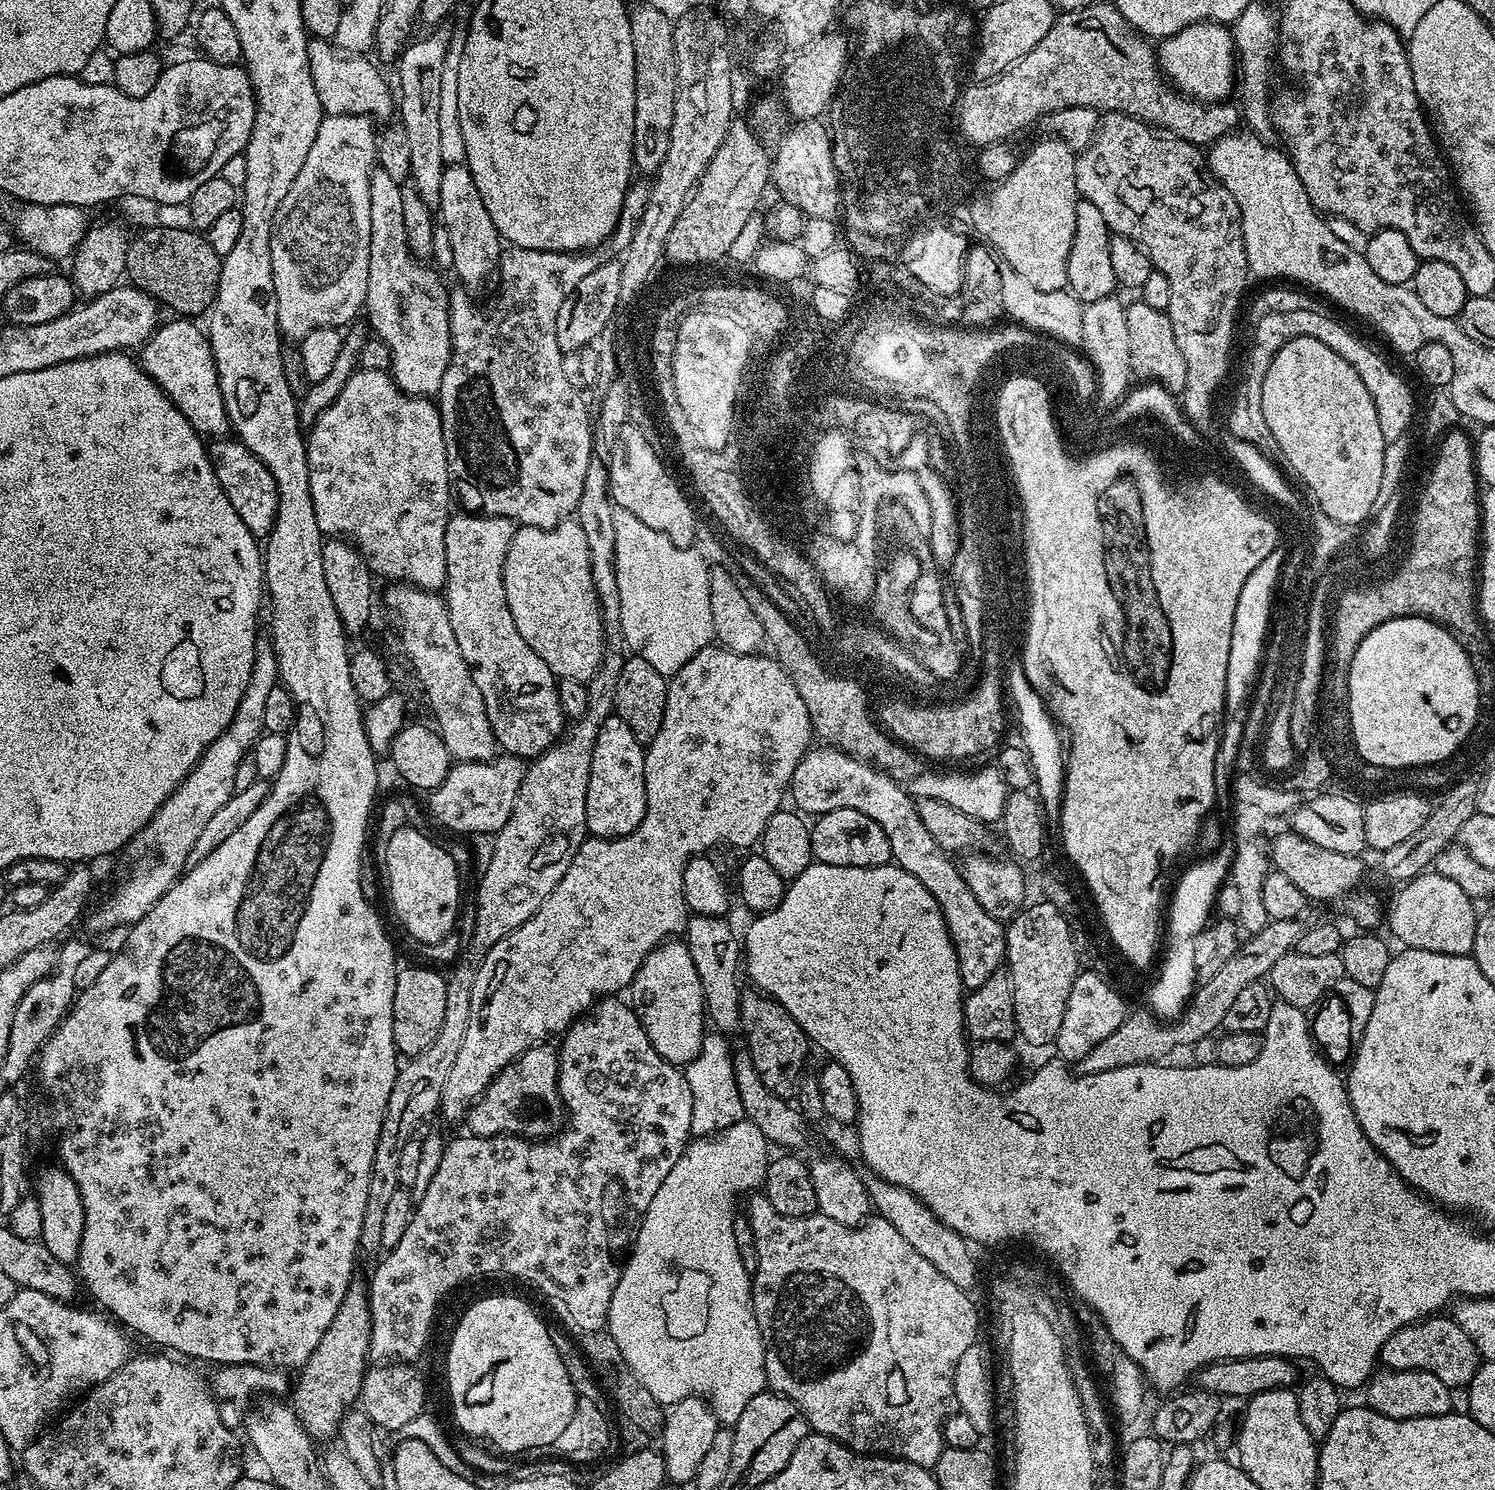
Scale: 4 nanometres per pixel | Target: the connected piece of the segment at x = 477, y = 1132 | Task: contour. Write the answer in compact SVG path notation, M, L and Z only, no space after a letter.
M551 1043L528 1048L513 1064L492 1079L492 1085L466 1113L467 1131L473 1136L522 1136L526 1140L552 1138L565 1127L566 1113L556 1085L560 1058Z

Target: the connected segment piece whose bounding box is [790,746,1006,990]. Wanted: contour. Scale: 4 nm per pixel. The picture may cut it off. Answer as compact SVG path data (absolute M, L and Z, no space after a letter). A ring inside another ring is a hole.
M809 747L792 775L790 800L797 804L793 805L801 813L812 812L813 817L830 810L849 808L862 810L866 818L874 818L874 822L886 830L886 838L890 838L890 850L896 867L906 870L906 874L914 874L914 878L918 878L938 902L956 951L960 980L965 989L982 986L982 982L986 982L990 974L1001 971L1005 963L1005 925L982 910L978 898L974 898L970 886L966 886L963 871L952 865L953 857L944 851L934 834L926 830L911 791L905 785L903 788L895 775L866 760L857 760L839 748L816 747Z

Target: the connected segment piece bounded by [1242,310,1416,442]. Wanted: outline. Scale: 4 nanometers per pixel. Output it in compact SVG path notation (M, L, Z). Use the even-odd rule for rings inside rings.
M1295 310L1267 314L1265 317L1257 319L1254 324L1256 329L1252 332L1252 345L1248 348L1248 369L1242 372L1242 378L1248 382L1248 396L1256 396L1256 392L1262 392L1260 372L1265 372L1264 368L1270 370L1268 360L1274 362L1274 354L1278 354L1278 350L1282 350L1282 346L1286 346L1286 342L1290 342L1294 338L1314 338L1318 342L1322 342L1322 346L1330 346L1330 350L1334 350L1334 354L1338 354L1338 358L1346 358L1346 362L1350 362L1354 374L1358 374L1358 378L1362 378L1362 386L1366 386L1366 390L1370 390L1370 398L1374 398L1374 410L1378 410L1378 430L1381 441L1396 440L1409 431L1407 428L1411 426L1412 415L1416 412L1416 396L1412 393L1411 386L1388 365L1388 360L1382 353L1375 352L1362 337L1355 336L1342 321L1335 320L1334 316Z

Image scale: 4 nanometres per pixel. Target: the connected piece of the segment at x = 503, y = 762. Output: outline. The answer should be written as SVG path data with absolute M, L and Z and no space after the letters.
M500 754L493 764L468 764L463 768L462 765L453 763L438 792L437 818L446 827L457 828L468 834L500 832L514 810L514 798L518 798L518 790L522 787L525 767L525 761L521 757L507 754Z

